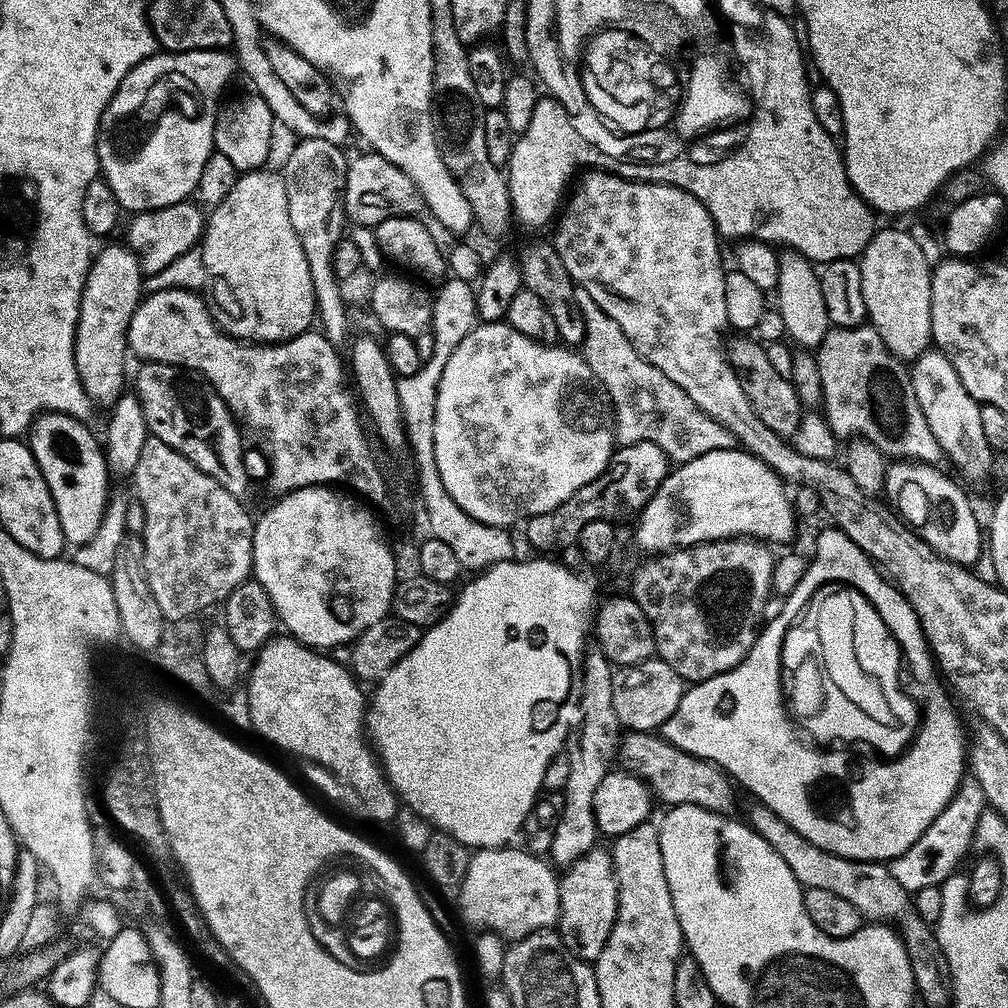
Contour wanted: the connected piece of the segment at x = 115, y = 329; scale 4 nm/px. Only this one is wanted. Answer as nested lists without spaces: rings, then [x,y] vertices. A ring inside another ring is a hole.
[[[104,248],[95,253],[84,280],[85,294],[80,298],[80,317],[76,323],[76,373],[84,393],[93,405],[112,406],[124,388],[124,355],[129,355],[128,327],[136,313],[137,297],[111,296],[108,292],[136,292],[142,284],[131,278],[141,275],[139,259],[131,251]],[[91,292],[96,292],[91,296]],[[104,292],[104,293],[100,293]]]

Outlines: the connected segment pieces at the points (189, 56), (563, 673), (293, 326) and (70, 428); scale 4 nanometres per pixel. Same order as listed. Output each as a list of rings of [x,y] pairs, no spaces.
[[[190,50],[189,52],[157,51],[156,55],[138,62],[122,78],[114,98],[106,106],[96,132],[96,162],[99,175],[114,190],[125,213],[153,212],[166,206],[183,204],[200,184],[208,158],[214,154],[214,130],[220,91],[236,72],[238,60],[231,51]]]
[[[513,558],[506,562],[502,562],[501,564],[494,564],[491,568],[481,571],[479,575],[477,575],[480,576],[477,580],[472,580],[468,585],[463,585],[463,587],[459,589],[459,593],[464,595],[464,600],[461,600],[457,596],[455,597],[455,601],[459,602],[460,608],[457,608],[457,606],[452,604],[452,607],[456,609],[456,612],[449,607],[448,611],[432,625],[436,632],[433,632],[432,630],[432,636],[427,636],[428,640],[425,640],[423,636],[420,636],[419,638],[424,641],[424,644],[420,643],[417,639],[413,648],[405,653],[405,655],[400,658],[400,661],[395,664],[389,672],[385,672],[381,675],[378,683],[375,685],[375,688],[377,687],[376,693],[374,693],[373,696],[370,696],[370,703],[366,708],[366,732],[370,737],[370,744],[372,740],[373,746],[376,747],[377,754],[375,753],[375,755],[378,757],[379,767],[382,769],[384,775],[387,776],[388,782],[392,785],[392,789],[396,792],[397,797],[399,797],[399,799],[403,801],[407,807],[413,808],[413,810],[415,810],[415,812],[417,812],[423,820],[428,821],[428,823],[432,825],[433,829],[448,833],[449,836],[452,836],[458,842],[468,845],[469,849],[472,850],[479,850],[481,848],[499,848],[507,845],[509,841],[511,841],[508,839],[511,838],[512,834],[515,831],[517,833],[520,829],[523,829],[526,814],[530,814],[530,810],[536,805],[536,801],[544,788],[546,766],[550,766],[550,762],[553,758],[561,755],[562,749],[565,745],[567,745],[570,739],[570,733],[577,727],[580,718],[580,693],[578,691],[577,681],[574,677],[581,671],[582,657],[586,651],[586,643],[584,644],[584,623],[586,623],[587,620],[589,623],[590,613],[593,611],[593,608],[588,605],[589,585],[582,577],[575,576],[570,569],[563,568],[560,564],[555,564],[555,562],[552,561],[555,559],[536,559],[540,560],[519,560],[519,558]]]
[[[268,171],[237,175],[224,201],[213,210],[212,216],[210,212],[202,233],[207,287],[212,288],[212,318],[220,331],[241,342],[274,344],[293,340],[295,336],[309,331],[313,327],[312,319],[318,316],[306,254],[302,254],[302,242],[298,242],[294,226],[290,226],[290,210],[286,210],[284,177],[279,171]]]
[[[45,411],[32,421],[30,429],[30,447],[36,465],[42,470],[42,478],[54,498],[54,506],[58,510],[58,522],[62,526],[62,534],[69,545],[88,544],[100,532],[100,523],[104,520],[104,507],[108,504],[108,480],[110,473],[105,460],[105,449],[101,441],[92,437],[88,428],[83,428],[81,421],[65,412]]]

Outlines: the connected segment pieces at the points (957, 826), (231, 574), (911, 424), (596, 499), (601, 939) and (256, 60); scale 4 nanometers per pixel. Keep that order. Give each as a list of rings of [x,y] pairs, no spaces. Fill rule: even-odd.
[[[971,775],[963,777],[951,802],[927,827],[922,837],[918,838],[908,850],[889,861],[887,868],[897,879],[898,884],[909,894],[928,886],[943,885],[957,868],[970,846],[973,847],[978,818],[985,815],[986,807],[984,790],[980,787],[978,780]]]
[[[153,435],[147,437],[145,444],[141,448],[137,465],[134,466],[130,475],[130,482],[136,487],[136,492],[134,492],[135,499],[139,500],[142,510],[145,511],[145,528],[142,533],[144,569],[150,582],[150,594],[153,595],[155,602],[157,602],[158,610],[161,611],[163,619],[165,621],[174,621],[178,619],[190,619],[192,617],[196,618],[200,616],[199,612],[204,612],[207,608],[214,607],[215,604],[217,606],[223,605],[231,592],[253,575],[252,530],[254,520],[253,517],[248,517],[247,510],[243,508],[245,505],[233,498],[217,480],[210,478],[210,474],[198,470],[198,466],[194,466],[194,462],[190,462],[185,456],[178,454],[170,446],[166,446],[166,442],[162,442],[157,436]]]
[[[871,324],[855,328],[829,327],[815,358],[819,370],[820,410],[835,441],[844,442],[861,434],[874,442],[885,457],[905,458],[936,467],[945,463],[945,454],[930,432],[916,400],[907,365],[892,355],[875,327]],[[881,374],[888,388],[887,405],[882,404],[876,410],[870,386]]]
[[[643,440],[638,444],[626,444],[613,451],[610,462],[594,482],[582,486],[562,506],[550,510],[546,514],[528,517],[523,525],[524,536],[532,548],[537,548],[540,554],[556,554],[559,548],[568,548],[580,539],[580,531],[588,522],[608,520],[619,522],[623,516],[635,517],[654,498],[658,486],[668,476],[670,461],[667,454],[653,444],[651,440]]]
[[[597,846],[567,865],[565,876],[559,877],[560,882],[560,918],[558,921],[558,935],[562,943],[580,960],[594,962],[602,954],[606,946],[606,938],[610,938],[610,930],[616,921],[616,907],[618,906],[618,890],[616,876],[612,873],[612,857],[603,847]]]
[[[257,17],[253,18],[252,22],[242,24],[239,30],[234,33],[234,48],[239,59],[243,63],[245,60],[248,64],[256,64],[256,88],[254,88],[254,92],[255,95],[262,97],[266,106],[270,106],[273,121],[279,127],[281,124],[282,127],[289,128],[300,140],[322,138],[322,142],[341,146],[347,145],[348,135],[353,135],[354,132],[351,119],[344,114],[337,114],[331,118],[321,118],[310,114],[310,110],[306,110],[306,106],[302,106],[302,102],[298,102],[298,98],[294,98],[294,94],[290,94],[290,90],[286,90],[286,85],[280,81],[278,74],[274,74],[270,61],[266,59],[266,50],[262,50],[263,41],[264,36]]]

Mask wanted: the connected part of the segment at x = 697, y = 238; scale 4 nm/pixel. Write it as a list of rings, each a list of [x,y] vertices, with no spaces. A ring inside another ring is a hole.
[[[592,170],[587,173],[589,176],[581,175],[579,177],[579,180],[581,180],[580,185],[576,188],[576,193],[572,197],[570,197],[571,195],[567,197],[566,203],[559,213],[560,229],[556,232],[554,243],[558,258],[562,258],[562,266],[566,266],[566,270],[572,275],[573,281],[579,287],[584,288],[586,294],[590,294],[590,298],[594,298],[594,302],[598,302],[598,306],[602,306],[604,313],[610,318],[614,318],[614,322],[618,322],[622,334],[626,334],[626,338],[642,359],[653,364],[658,370],[662,370],[662,374],[666,374],[666,378],[670,378],[670,382],[674,382],[682,390],[685,390],[690,400],[699,409],[702,409],[708,417],[714,418],[715,421],[723,425],[745,451],[751,453],[752,456],[758,457],[760,461],[774,469],[776,466],[776,439],[779,435],[774,431],[770,431],[757,418],[756,412],[745,393],[743,379],[739,371],[732,366],[726,349],[726,340],[724,344],[722,338],[724,328],[729,327],[726,308],[726,286],[724,285],[726,268],[720,265],[720,248],[716,245],[718,233],[707,206],[698,197],[694,197],[686,190],[676,188],[672,184],[641,183],[639,180],[625,179],[619,174],[611,176],[608,172],[600,171]]]

